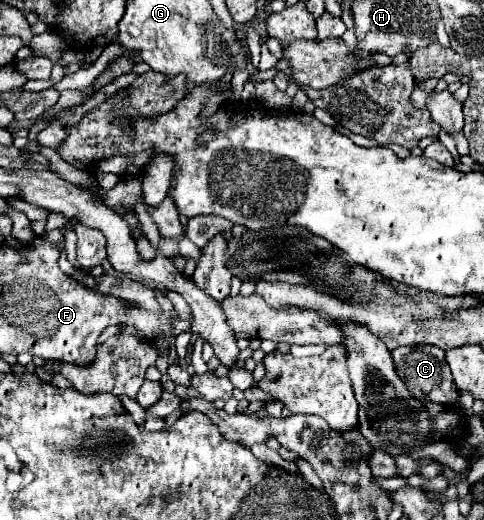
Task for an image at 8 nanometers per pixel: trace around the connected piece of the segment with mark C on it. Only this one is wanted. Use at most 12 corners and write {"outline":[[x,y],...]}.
{"outline":[[392,350],[394,368],[420,402],[448,406],[460,394],[444,350]]}

